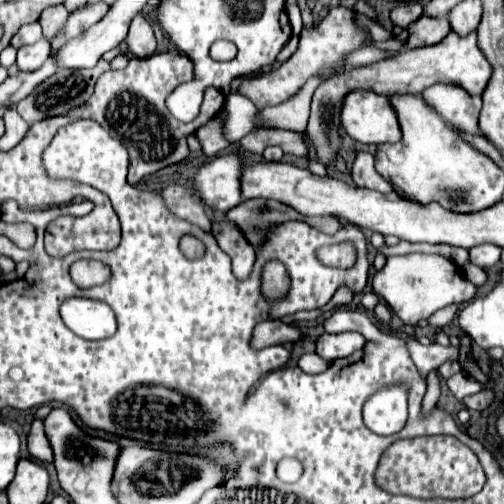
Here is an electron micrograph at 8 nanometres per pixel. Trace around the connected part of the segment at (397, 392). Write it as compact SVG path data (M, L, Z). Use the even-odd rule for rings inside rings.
M388 386L364 404L364 422L376 434L400 432L406 424L406 388Z

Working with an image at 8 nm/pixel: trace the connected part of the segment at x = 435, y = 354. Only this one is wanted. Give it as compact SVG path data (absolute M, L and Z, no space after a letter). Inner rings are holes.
M406 338L404 342L410 352L412 362L416 362L422 376L426 376L430 370L434 370L436 366L440 366L448 360L458 360L458 348L454 348L454 346L444 348L434 342L430 346L422 346L416 338Z

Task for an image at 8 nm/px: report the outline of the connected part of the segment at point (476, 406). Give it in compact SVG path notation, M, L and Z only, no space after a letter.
M490 388L480 390L478 394L472 394L472 396L466 396L466 398L464 398L466 408L468 408L468 410L478 410L478 412L486 410L492 402L494 402L494 390L490 390Z

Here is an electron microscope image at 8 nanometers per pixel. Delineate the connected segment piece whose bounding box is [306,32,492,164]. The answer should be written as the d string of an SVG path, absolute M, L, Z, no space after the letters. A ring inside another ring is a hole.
M450 32L442 42L434 44L434 46L426 46L426 48L418 48L418 50L400 50L392 58L330 74L314 92L306 136L312 142L312 146L316 148L320 160L324 164L330 164L336 158L338 148L340 148L338 128L340 128L340 108L342 108L344 94L358 90L358 88L372 90L372 92L384 94L384 96L392 96L396 92L398 94L420 94L424 88L438 84L438 82L456 84L456 86L464 88L466 92L482 94L490 76L492 76L492 66L488 64L486 56L482 54L482 50L476 44L476 32L472 32L468 36L456 36L454 32Z

